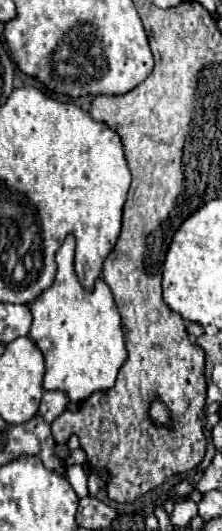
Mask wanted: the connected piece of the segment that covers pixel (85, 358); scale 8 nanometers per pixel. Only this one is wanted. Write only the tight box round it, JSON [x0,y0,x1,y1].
[30,235,126,403]

